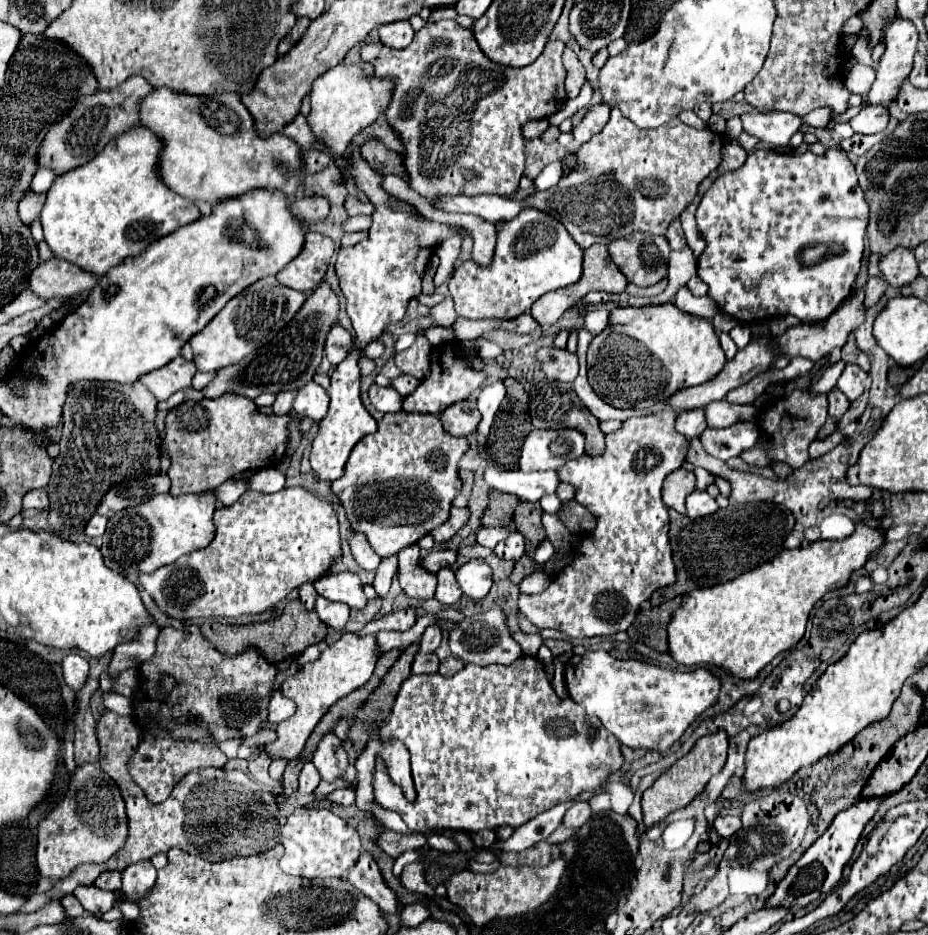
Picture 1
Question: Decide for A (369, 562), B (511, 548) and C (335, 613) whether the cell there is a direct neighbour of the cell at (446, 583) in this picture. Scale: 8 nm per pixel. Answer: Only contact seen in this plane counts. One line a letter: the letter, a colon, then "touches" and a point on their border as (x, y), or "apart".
A: apart
B: apart
C: apart

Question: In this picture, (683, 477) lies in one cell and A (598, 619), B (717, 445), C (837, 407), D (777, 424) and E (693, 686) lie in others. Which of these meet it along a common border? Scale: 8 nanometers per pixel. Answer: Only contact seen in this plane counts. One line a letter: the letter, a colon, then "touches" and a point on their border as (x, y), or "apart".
A: touches (662, 486)
B: apart
C: apart
D: apart
E: apart

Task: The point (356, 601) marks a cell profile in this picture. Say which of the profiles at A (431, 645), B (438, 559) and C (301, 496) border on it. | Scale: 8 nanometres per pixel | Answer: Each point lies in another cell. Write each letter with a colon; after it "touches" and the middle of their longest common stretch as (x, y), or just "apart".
A: apart
B: apart
C: touches (323, 575)

